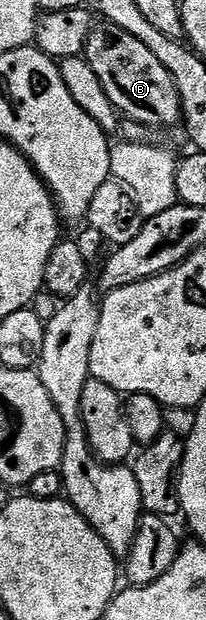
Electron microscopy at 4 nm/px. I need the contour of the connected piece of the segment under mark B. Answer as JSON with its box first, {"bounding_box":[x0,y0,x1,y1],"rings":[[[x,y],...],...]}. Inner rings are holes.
{"bounding_box":[83,22,182,128],"rings":[[[101,22],[91,30],[83,55],[91,70],[99,74],[107,98],[111,98],[113,107],[122,117],[130,116],[135,123],[146,124],[149,128],[169,128],[182,123],[179,90],[167,66],[163,66],[139,38],[127,34],[127,30],[119,26]]]}

